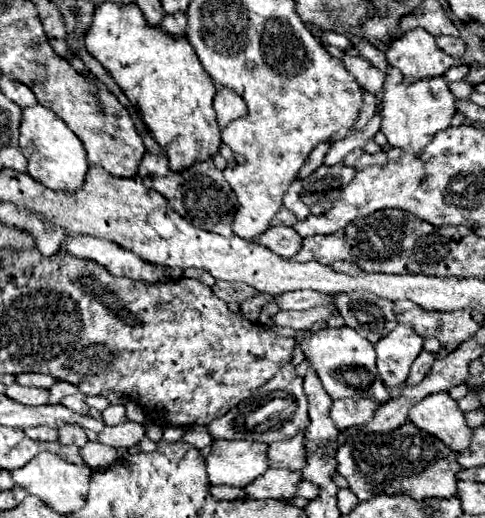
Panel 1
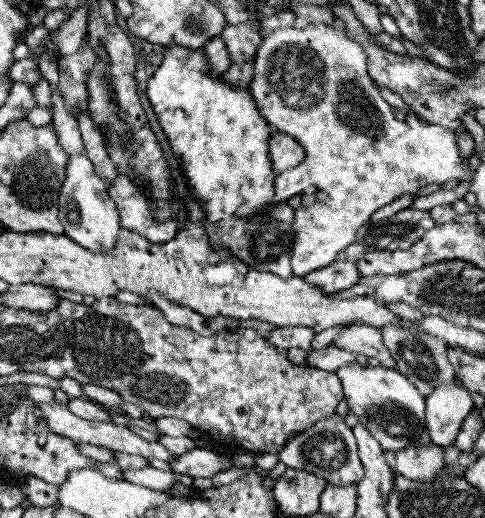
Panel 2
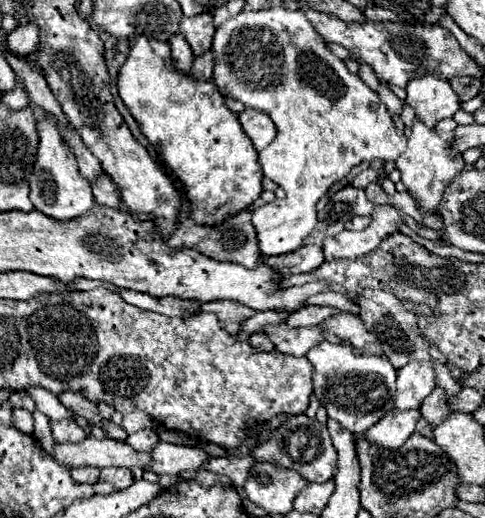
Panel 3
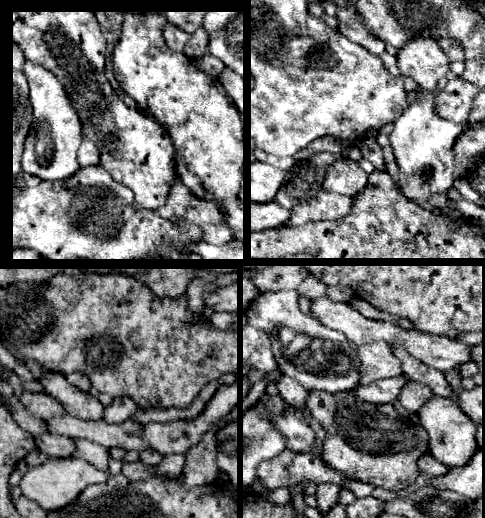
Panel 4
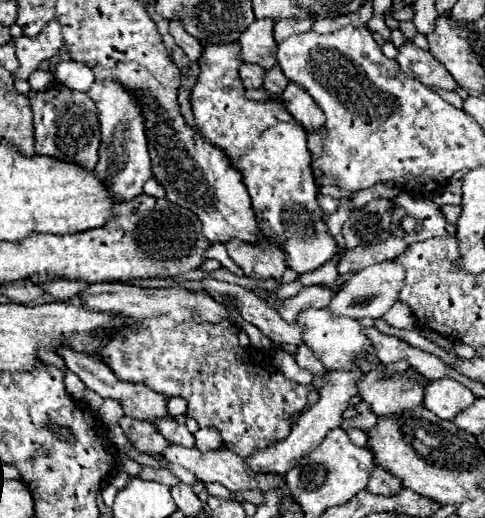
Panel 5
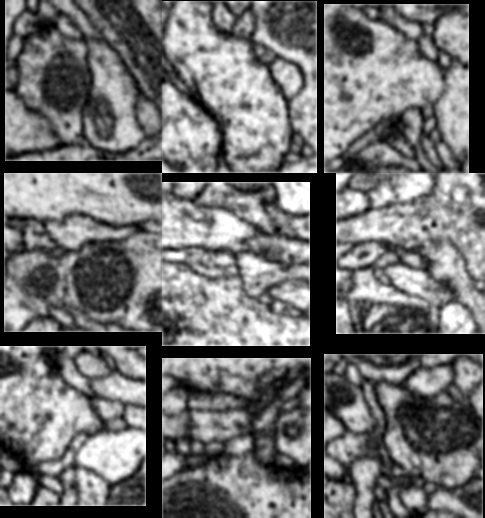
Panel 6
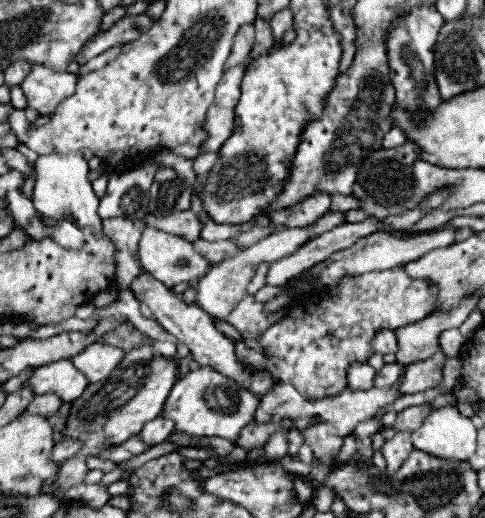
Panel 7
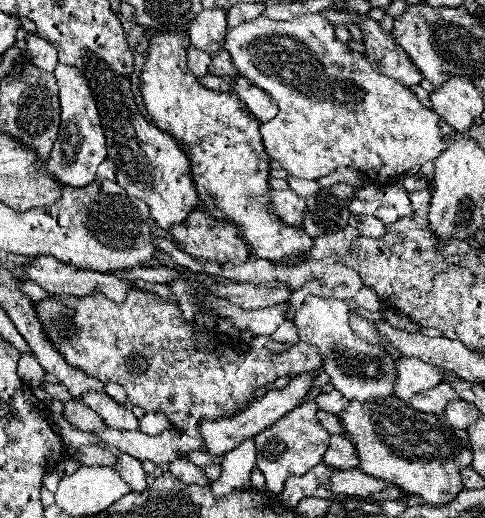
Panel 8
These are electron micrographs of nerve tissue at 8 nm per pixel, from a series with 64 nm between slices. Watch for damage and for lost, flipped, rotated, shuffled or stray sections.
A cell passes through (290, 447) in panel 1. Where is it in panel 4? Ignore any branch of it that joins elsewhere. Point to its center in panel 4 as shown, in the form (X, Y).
(288, 468)

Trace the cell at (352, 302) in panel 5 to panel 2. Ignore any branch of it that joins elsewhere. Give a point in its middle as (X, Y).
(321, 341)

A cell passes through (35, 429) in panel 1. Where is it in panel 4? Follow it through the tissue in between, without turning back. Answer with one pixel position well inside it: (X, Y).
(56, 446)

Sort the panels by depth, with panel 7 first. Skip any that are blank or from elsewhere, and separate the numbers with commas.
7, 5, 8, 4, 6, 3, 2, 1

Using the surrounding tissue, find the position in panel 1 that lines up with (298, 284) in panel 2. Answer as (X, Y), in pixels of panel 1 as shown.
(240, 246)

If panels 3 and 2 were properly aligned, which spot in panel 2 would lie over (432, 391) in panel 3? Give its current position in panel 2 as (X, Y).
(463, 427)

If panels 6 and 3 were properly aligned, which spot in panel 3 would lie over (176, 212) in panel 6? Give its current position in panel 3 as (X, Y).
(145, 258)

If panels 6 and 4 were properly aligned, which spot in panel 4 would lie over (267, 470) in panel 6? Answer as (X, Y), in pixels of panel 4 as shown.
(204, 487)

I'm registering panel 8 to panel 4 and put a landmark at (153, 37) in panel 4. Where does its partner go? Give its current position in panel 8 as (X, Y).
(175, 54)

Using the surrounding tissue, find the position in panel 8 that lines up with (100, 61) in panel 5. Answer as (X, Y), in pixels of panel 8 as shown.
(65, 37)

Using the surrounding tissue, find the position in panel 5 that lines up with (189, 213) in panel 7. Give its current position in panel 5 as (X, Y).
(345, 252)

